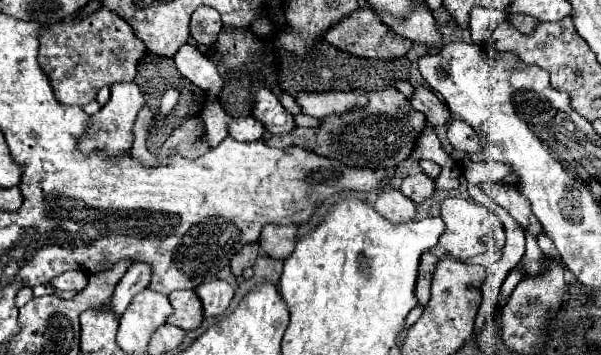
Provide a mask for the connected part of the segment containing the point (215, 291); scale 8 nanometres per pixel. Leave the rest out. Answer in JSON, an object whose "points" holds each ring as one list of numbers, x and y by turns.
{"points":[[211,278,195,288,195,294,203,302,205,316,219,316,229,308,229,302,233,298,233,288,219,278]]}

